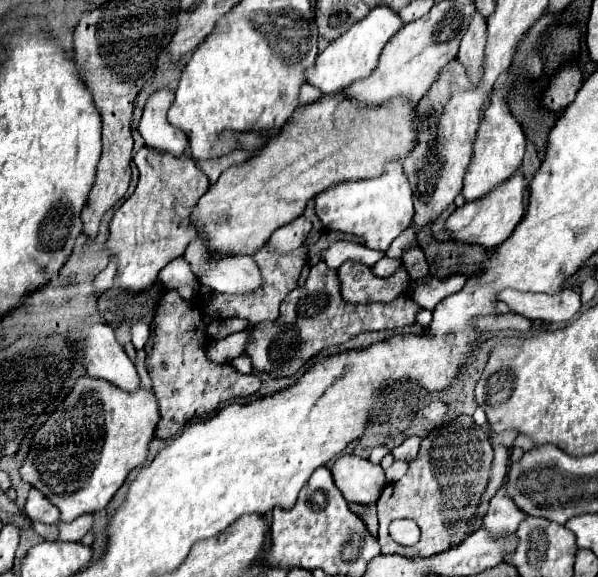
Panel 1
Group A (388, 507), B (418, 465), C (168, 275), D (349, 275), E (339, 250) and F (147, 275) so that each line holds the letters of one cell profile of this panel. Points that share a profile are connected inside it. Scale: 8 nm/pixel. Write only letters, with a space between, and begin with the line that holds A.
A B
C
D
E
F

